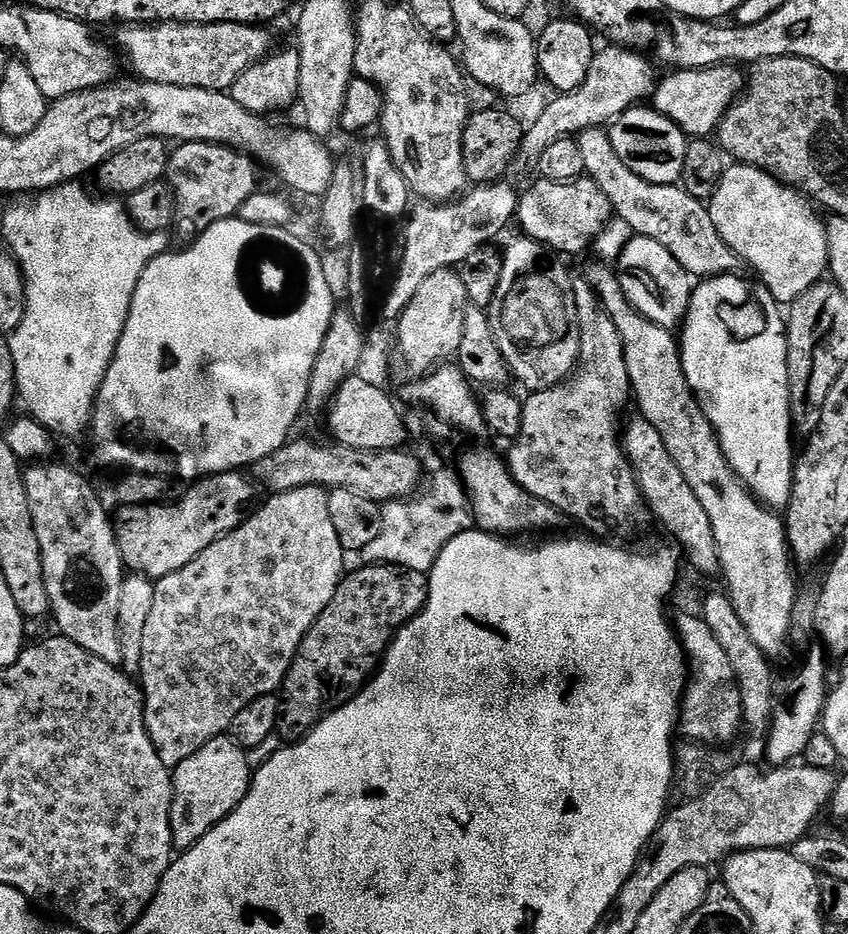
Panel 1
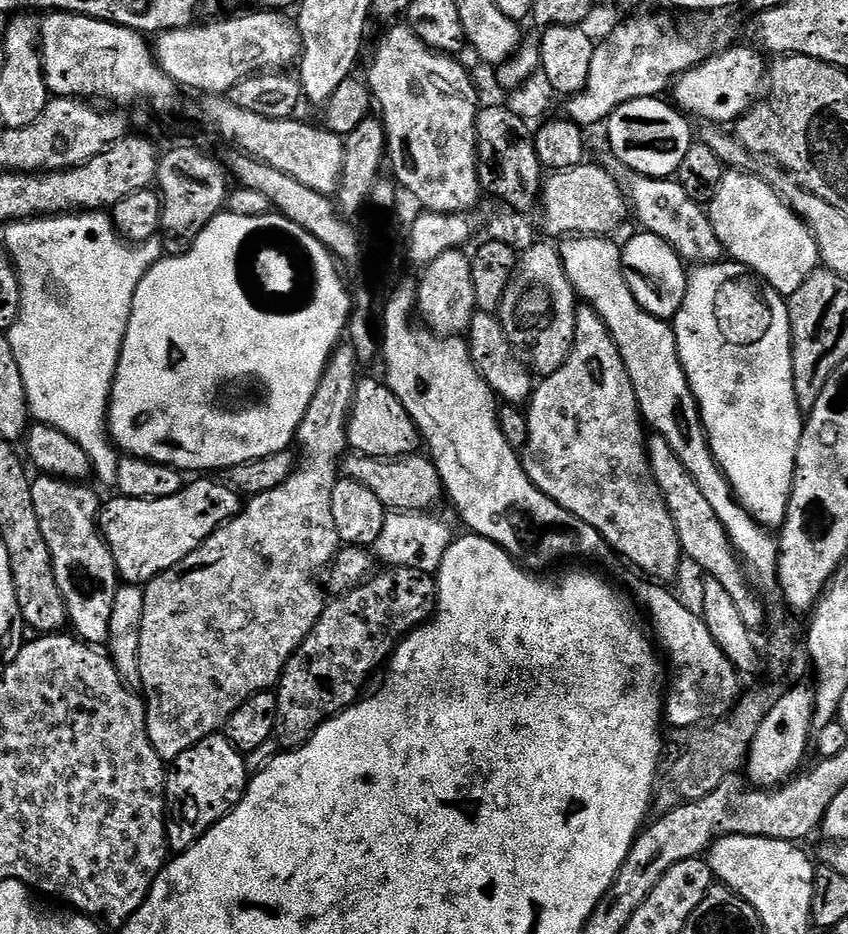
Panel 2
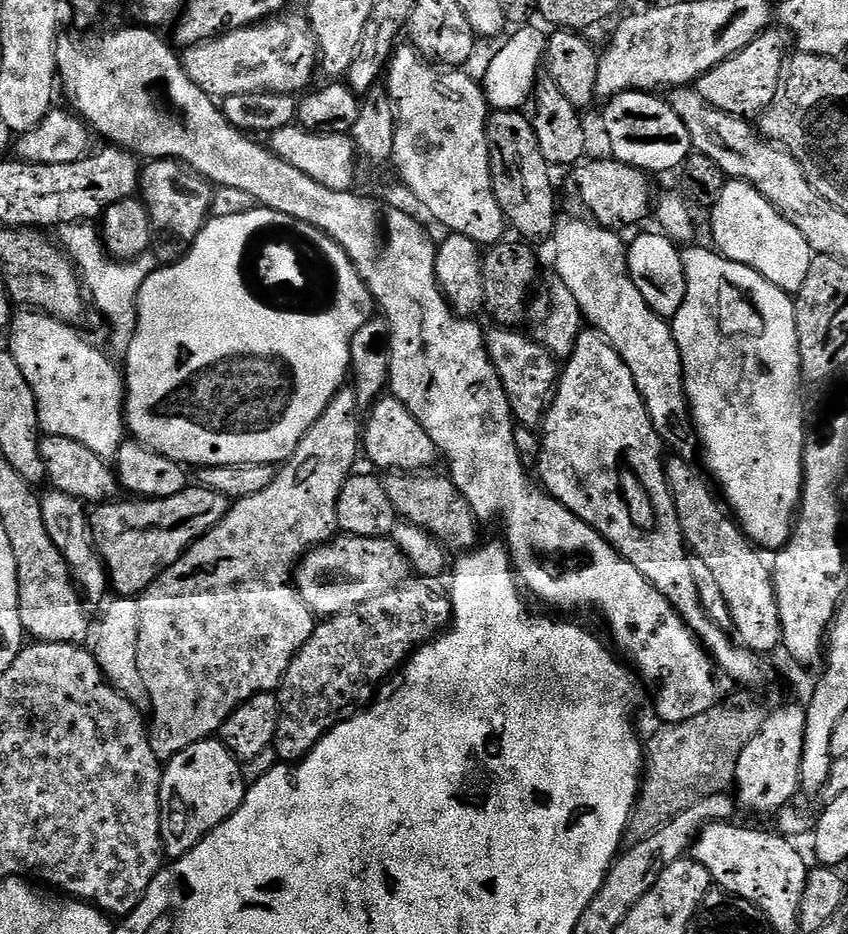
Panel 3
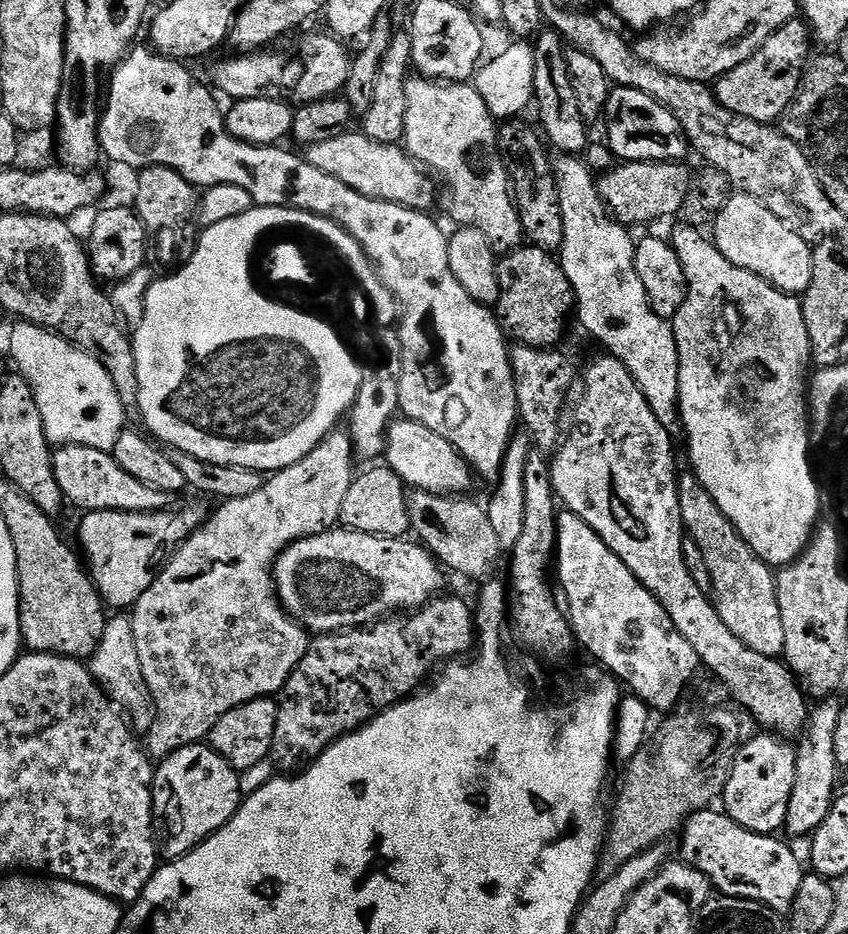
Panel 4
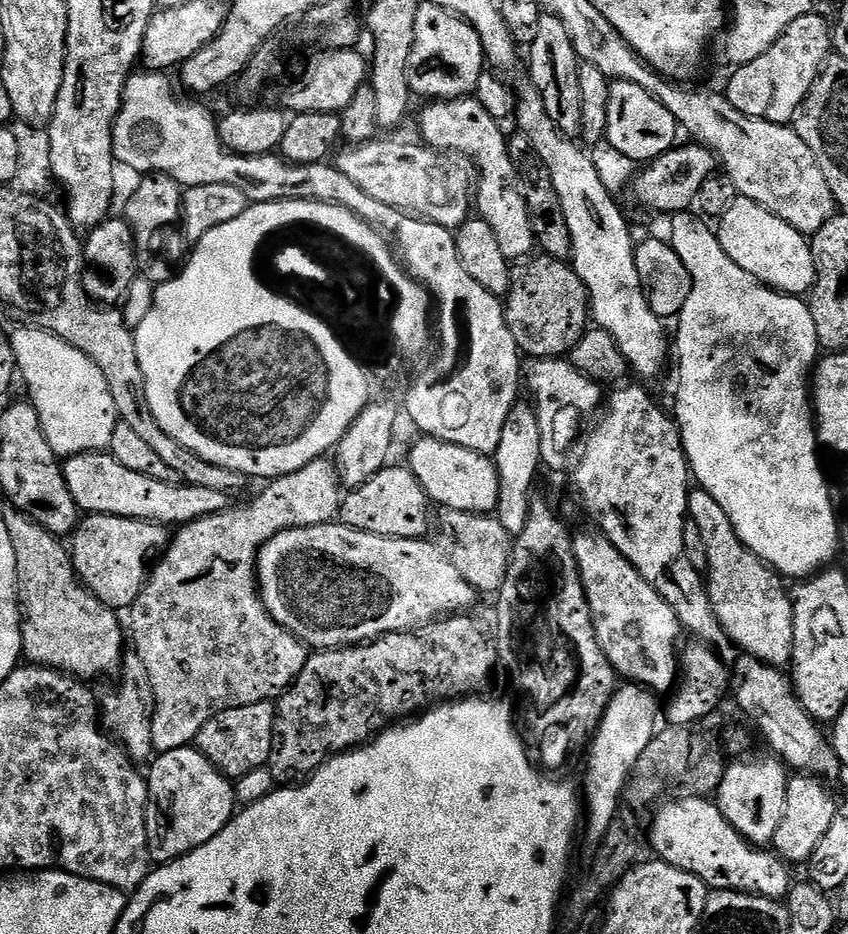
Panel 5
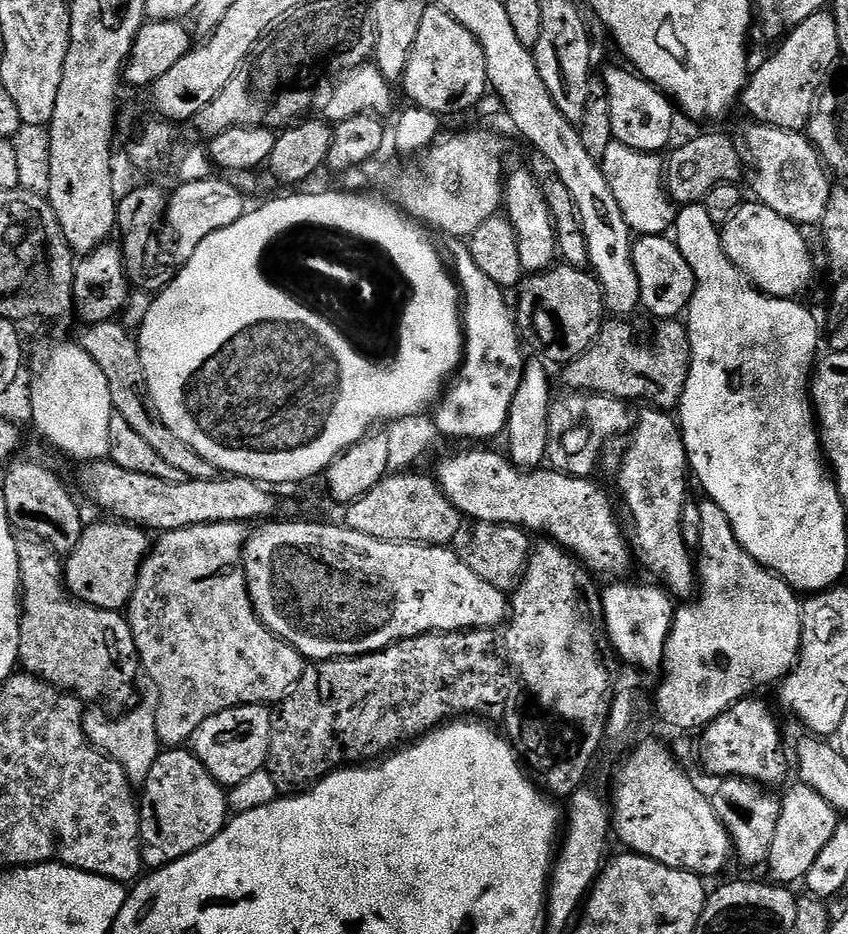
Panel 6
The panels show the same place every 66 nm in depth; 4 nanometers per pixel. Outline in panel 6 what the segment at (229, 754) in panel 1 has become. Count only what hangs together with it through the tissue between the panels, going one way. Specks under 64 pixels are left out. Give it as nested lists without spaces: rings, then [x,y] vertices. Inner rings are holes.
[[[180,746],[161,751],[142,785],[138,803],[140,849],[148,870],[164,868],[206,846],[230,819],[228,792],[224,785],[215,780],[202,762],[198,762],[193,752]]]

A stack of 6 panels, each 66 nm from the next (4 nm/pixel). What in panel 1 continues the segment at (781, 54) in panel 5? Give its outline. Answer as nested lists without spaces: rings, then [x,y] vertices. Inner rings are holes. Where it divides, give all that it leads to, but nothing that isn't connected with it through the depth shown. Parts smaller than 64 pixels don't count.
[[[719,64],[713,68],[686,68],[672,70],[664,81],[655,85],[650,97],[651,107],[670,122],[674,122],[689,138],[708,138],[720,125],[726,110],[743,93],[746,76],[735,64]]]

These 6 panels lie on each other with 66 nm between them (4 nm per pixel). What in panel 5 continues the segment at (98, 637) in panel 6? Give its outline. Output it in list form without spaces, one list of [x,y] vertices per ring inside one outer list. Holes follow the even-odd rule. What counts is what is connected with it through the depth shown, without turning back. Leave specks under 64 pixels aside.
[[[8,506],[2,512],[6,522],[10,542],[14,546],[16,559],[16,602],[20,606],[20,637],[22,638],[22,656],[28,664],[39,664],[42,668],[55,668],[57,672],[66,672],[85,682],[92,682],[95,676],[115,673],[126,655],[126,632],[120,629],[120,620],[115,611],[107,608],[93,592],[80,583],[72,565],[71,551],[61,537],[50,534],[38,522],[34,522],[17,508]]]

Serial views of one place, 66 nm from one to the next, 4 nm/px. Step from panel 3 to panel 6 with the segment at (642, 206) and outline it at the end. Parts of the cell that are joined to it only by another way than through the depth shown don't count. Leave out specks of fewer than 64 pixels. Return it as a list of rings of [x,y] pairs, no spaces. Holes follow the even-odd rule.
[[[708,132],[688,140],[672,157],[666,160],[666,187],[669,197],[677,205],[701,203],[716,184],[734,184],[745,175],[741,149],[728,136]]]

